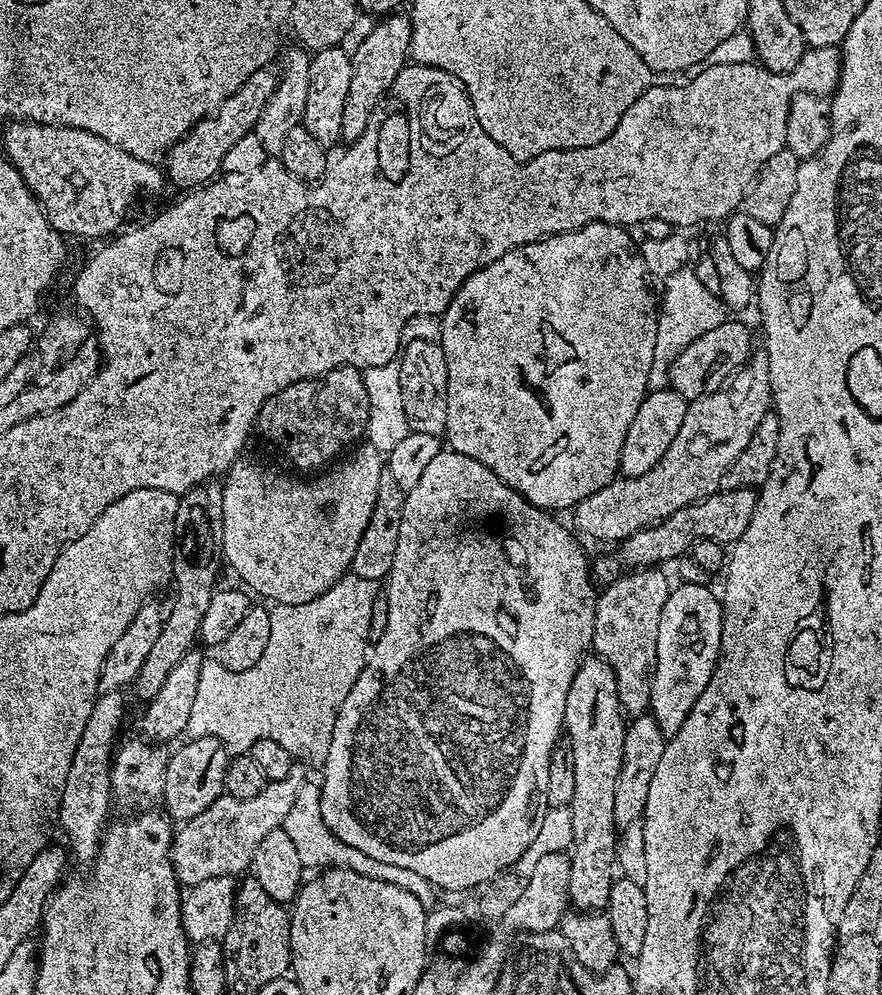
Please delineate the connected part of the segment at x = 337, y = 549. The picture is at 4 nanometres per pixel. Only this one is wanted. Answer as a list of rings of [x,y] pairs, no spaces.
[[[341,459],[311,478],[291,480],[260,464],[243,460],[231,465],[222,476],[224,489],[220,492],[220,520],[218,516],[219,555],[220,552],[224,555],[233,574],[241,580],[239,583],[253,597],[273,600],[271,603],[276,606],[301,604],[318,598],[318,594],[334,586],[345,575],[345,567],[343,569],[340,564],[346,566],[351,563],[352,551],[362,538],[362,530],[366,530],[366,522],[374,507],[367,466],[360,460]]]

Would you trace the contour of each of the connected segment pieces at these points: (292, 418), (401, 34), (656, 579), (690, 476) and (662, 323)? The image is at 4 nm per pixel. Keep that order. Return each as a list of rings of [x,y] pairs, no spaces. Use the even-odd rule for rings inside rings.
[[[332,368],[320,376],[294,382],[265,400],[254,419],[255,431],[260,431],[300,471],[297,473],[319,473],[356,435],[361,435],[363,392],[357,369]]]
[[[388,14],[381,22],[373,23],[367,34],[359,37],[355,42],[356,49],[348,60],[348,72],[346,68],[346,83],[342,88],[342,99],[339,108],[338,136],[344,142],[351,142],[362,134],[366,126],[369,114],[376,104],[376,99],[385,90],[386,82],[393,80],[406,64],[406,49],[410,39],[410,20],[407,15],[396,16]]]
[[[656,566],[625,571],[610,584],[599,589],[594,600],[592,639],[590,648],[597,657],[608,663],[616,683],[616,698],[621,709],[628,714],[640,714],[648,708],[648,682],[652,674],[652,664],[656,661],[656,630],[662,606],[670,591],[670,583]]]
[[[755,356],[737,368],[723,386],[713,387],[695,400],[687,401],[688,409],[685,412],[683,409],[670,439],[650,470],[612,478],[616,480],[593,487],[589,496],[581,495],[571,527],[581,537],[619,542],[639,528],[656,524],[674,514],[674,510],[682,510],[682,506],[690,506],[690,502],[717,491],[720,476],[732,465],[734,458],[742,454],[746,442],[750,442],[750,434],[770,410],[772,391],[768,381],[768,357]]]
[[[681,270],[665,276],[662,284],[664,289],[661,290],[660,296],[658,292],[658,315],[654,320],[654,339],[650,344],[650,363],[646,368],[649,384],[647,387],[652,390],[665,387],[667,366],[681,349],[694,342],[694,338],[706,334],[706,330],[714,330],[714,326],[723,324],[726,319],[725,309],[717,295],[700,282],[692,270]]]

